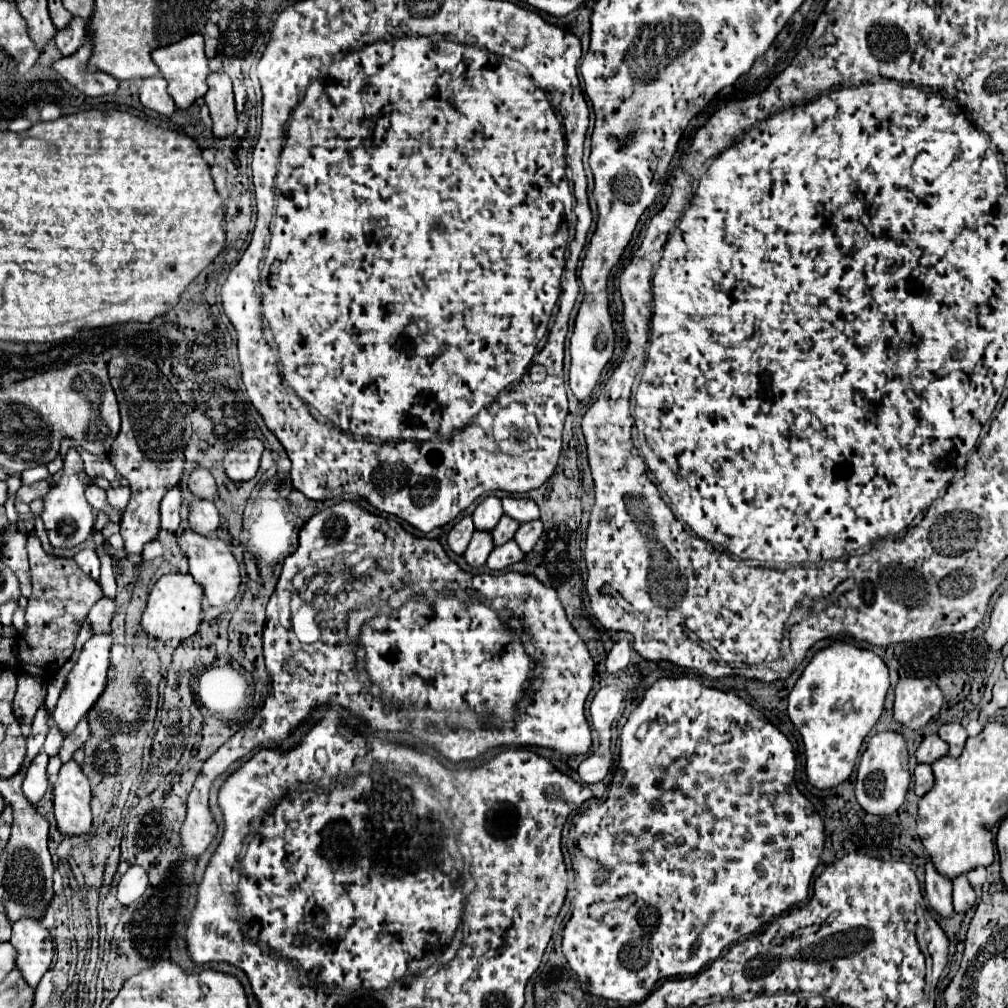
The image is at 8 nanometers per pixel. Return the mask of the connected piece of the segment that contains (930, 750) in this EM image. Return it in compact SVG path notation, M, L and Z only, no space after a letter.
M928 735L920 743L920 747L916 751L916 759L918 759L918 763L934 763L936 759L940 759L946 753L948 753L948 743L942 741L938 735Z

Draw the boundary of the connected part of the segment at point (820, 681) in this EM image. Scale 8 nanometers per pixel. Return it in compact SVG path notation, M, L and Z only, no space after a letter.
M844 639L832 641L814 653L788 697L788 717L804 739L806 775L818 789L844 783L858 759L868 731L884 711L890 673L886 663L870 649L860 649Z

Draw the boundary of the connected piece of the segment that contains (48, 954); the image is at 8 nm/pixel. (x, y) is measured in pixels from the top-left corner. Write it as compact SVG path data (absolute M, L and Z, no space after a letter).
M24 919L12 925L10 943L16 949L16 969L20 971L24 981L28 981L32 989L36 989L44 973L48 971L54 955L54 943L50 933L42 929L38 921Z

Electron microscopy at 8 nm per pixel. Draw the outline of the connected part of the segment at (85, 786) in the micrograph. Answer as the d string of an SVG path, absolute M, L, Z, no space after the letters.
M76 761L62 765L54 783L54 817L60 835L84 837L92 827L90 783Z

